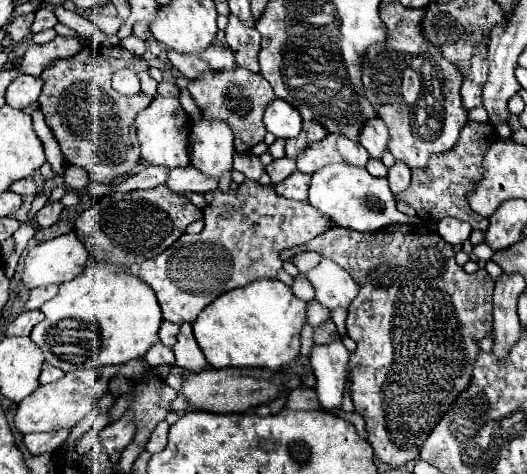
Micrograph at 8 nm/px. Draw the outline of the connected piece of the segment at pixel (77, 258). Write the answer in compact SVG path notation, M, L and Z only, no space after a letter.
M68 232L64 236L58 236L58 238L52 238L48 242L38 244L28 252L28 256L24 260L22 280L28 288L62 284L62 282L68 282L68 280L80 276L80 272L84 272L84 268L88 266L88 258L90 258L90 252L84 246L84 242L76 236L76 232Z

